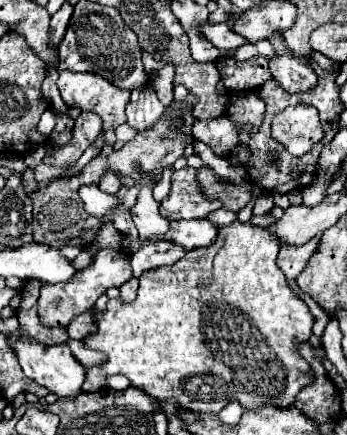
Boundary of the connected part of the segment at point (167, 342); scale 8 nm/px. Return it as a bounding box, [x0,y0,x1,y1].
[81,222,313,414]

